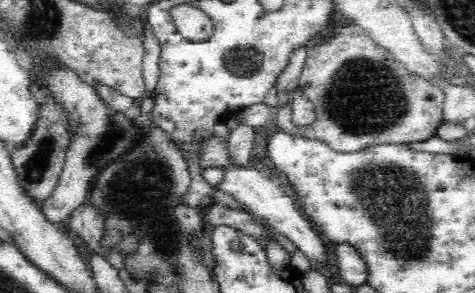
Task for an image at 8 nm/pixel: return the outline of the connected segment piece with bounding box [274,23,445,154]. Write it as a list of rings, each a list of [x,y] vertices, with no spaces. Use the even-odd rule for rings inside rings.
[[[341,23],[327,41],[307,50],[298,84],[316,105],[317,121],[310,126],[295,125],[286,106],[274,113],[278,126],[286,134],[322,141],[334,152],[352,154],[381,144],[424,142],[441,124],[443,89],[408,73],[354,25]]]

